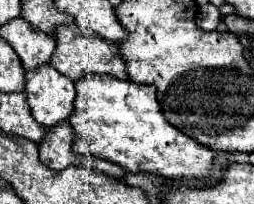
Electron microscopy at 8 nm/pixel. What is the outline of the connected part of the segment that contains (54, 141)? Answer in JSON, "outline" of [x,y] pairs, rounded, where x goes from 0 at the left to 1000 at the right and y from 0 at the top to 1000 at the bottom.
{"outline":[[[240,603],[240,613],[217,613],[209,632],[185,632],[177,681],[154,701],[161,789],[217,838],[240,838],[280,809],[327,809],[327,819],[398,838],[445,877],[492,868],[492,828],[469,809],[445,809],[429,789],[398,789],[382,770],[295,750],[287,681],[295,681],[295,662],[287,662],[287,623],[272,603]]]}

